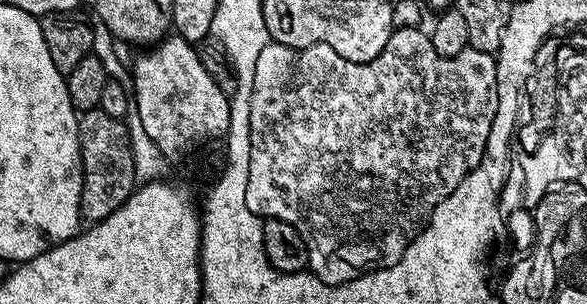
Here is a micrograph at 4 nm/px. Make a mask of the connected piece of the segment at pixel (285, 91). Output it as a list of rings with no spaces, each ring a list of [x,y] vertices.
[[[401,27],[393,31],[391,38],[387,40],[387,45],[383,48],[383,54],[379,54],[379,58],[375,58],[366,64],[356,64],[350,60],[344,60],[339,54],[335,54],[335,50],[331,50],[331,46],[326,44],[316,44],[315,46],[307,46],[306,48],[292,48],[291,46],[283,46],[282,44],[274,44],[272,42],[263,46],[263,51],[259,55],[259,60],[255,63],[254,74],[254,90],[251,93],[251,114],[250,114],[250,130],[251,130],[251,162],[247,165],[247,175],[244,177],[247,182],[247,210],[251,210],[258,218],[268,218],[271,220],[282,220],[291,226],[295,226],[295,230],[303,238],[303,242],[307,246],[307,254],[309,255],[308,271],[321,279],[322,285],[330,284],[346,284],[348,280],[354,280],[360,276],[364,276],[367,272],[378,272],[380,268],[390,268],[395,262],[399,262],[399,258],[407,250],[407,246],[421,232],[422,227],[429,223],[430,216],[434,212],[435,206],[439,202],[443,202],[452,190],[459,186],[459,182],[474,169],[482,160],[483,150],[486,149],[487,135],[491,132],[491,124],[494,121],[495,113],[498,109],[498,70],[496,57],[489,52],[477,51],[468,47],[453,56],[445,56],[439,54],[434,48],[426,31],[421,32],[420,27]]]

